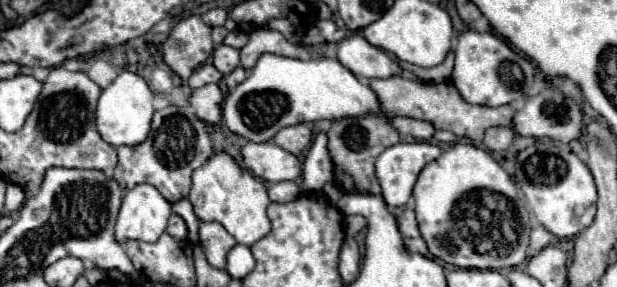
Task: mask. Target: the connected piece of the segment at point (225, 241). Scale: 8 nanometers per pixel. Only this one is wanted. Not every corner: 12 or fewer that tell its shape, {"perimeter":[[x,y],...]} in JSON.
{"perimeter":[[201,221],[199,243],[207,261],[225,267],[237,241],[215,221]]}

